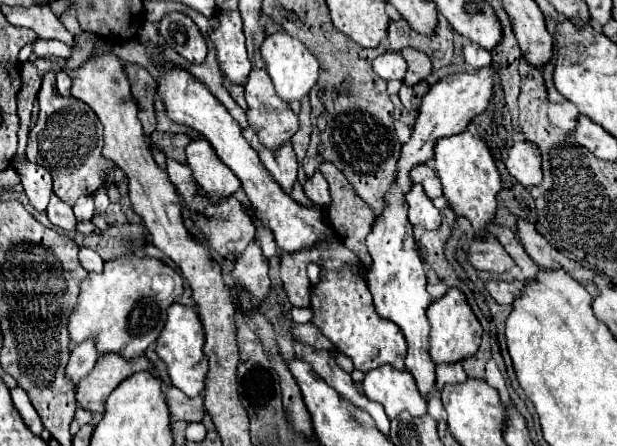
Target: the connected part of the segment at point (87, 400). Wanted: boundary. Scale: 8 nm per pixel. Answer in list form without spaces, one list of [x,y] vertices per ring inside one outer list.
[[[106,353],[106,357],[98,357],[98,363],[94,369],[82,377],[78,383],[76,399],[80,407],[92,411],[92,413],[104,413],[104,403],[108,395],[132,373],[150,369],[152,363],[142,355],[134,361],[126,361],[124,357],[118,357],[118,353]]]

